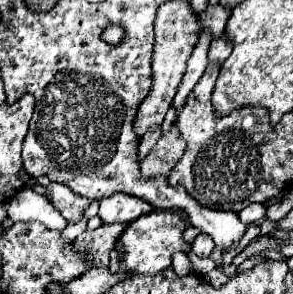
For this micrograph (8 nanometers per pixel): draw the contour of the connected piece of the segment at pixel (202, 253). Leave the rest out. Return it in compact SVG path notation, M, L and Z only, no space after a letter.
M200 233L196 237L196 241L192 243L192 253L196 253L198 257L210 257L210 253L212 253L214 247L216 245L212 243L212 237L208 237L206 233Z

